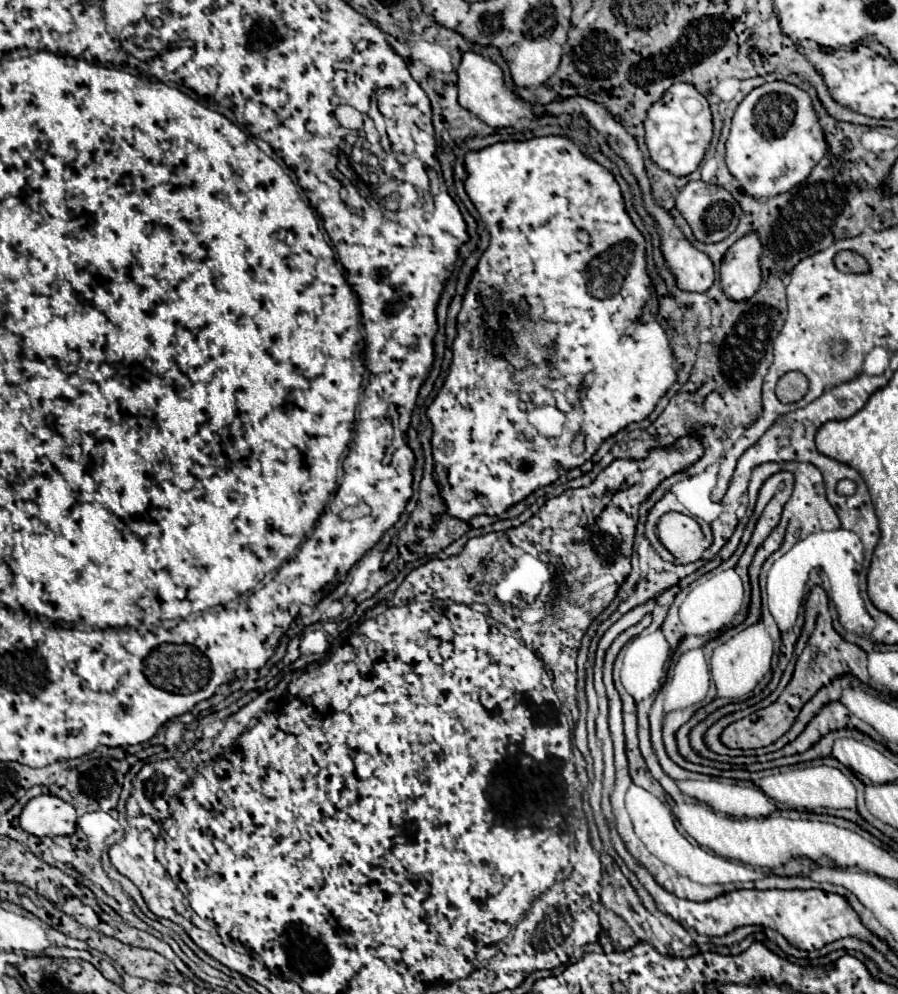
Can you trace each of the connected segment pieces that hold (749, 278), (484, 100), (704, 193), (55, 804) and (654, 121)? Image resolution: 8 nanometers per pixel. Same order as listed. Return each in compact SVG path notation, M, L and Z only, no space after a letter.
M748 234L734 242L724 254L720 266L720 286L730 300L744 302L756 294L760 286L760 252L762 244L758 236Z
M466 52L462 58L462 64L458 68L458 102L462 108L478 116L482 122L486 122L492 128L508 128L514 126L520 118L534 118L534 106L516 98L512 92L504 88L502 70L494 62L482 58L480 54Z
M688 182L676 198L676 210L682 214L682 218L692 228L694 238L698 242L706 242L706 244L716 244L720 240L724 240L726 236L730 236L736 230L740 214L742 214L738 202L734 200L734 196L728 190L706 184L706 182Z
M36 796L24 806L20 826L38 838L70 836L76 832L76 810L58 796Z
M674 84L658 102L650 106L644 130L644 142L652 162L674 176L688 176L698 168L710 146L712 114L706 98L692 84Z

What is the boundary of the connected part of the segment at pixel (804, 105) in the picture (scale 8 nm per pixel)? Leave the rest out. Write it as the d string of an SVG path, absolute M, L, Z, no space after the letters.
M786 82L754 88L738 106L726 140L726 166L740 188L752 198L772 198L804 182L826 154L824 132L814 114L810 96Z

